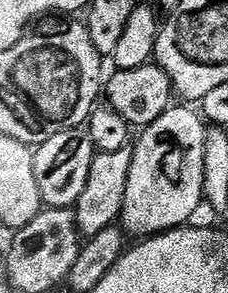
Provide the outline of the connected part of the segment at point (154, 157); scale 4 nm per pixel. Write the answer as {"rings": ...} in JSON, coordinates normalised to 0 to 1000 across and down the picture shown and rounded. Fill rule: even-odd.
{"rings":[[[754,358],[689,413],[671,413],[623,451],[627,461],[588,491],[566,563],[566,631],[548,631],[548,693],[531,737],[531,775],[561,805],[658,809],[706,802],[724,788],[763,788],[833,765],[855,717],[895,703],[890,635],[899,631],[899,522],[890,481],[912,423],[882,403],[868,375],[833,379],[833,362]]]}

